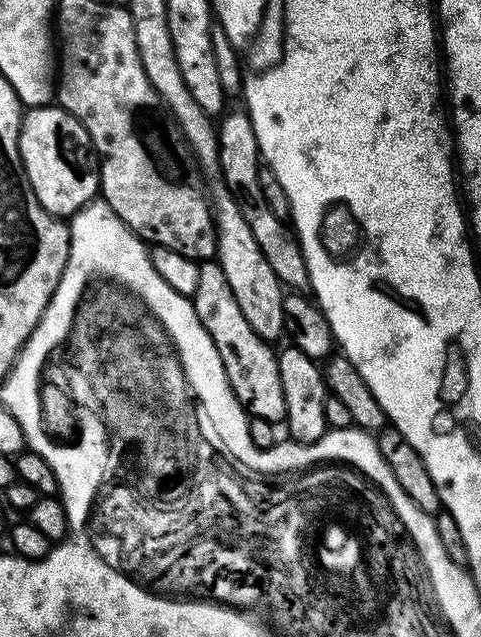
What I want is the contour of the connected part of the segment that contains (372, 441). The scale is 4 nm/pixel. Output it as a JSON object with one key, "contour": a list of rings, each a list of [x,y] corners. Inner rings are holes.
{"contour":[[[355,425],[348,428],[340,428],[339,430],[327,429],[326,434],[320,436],[320,440],[299,445],[297,449],[296,462],[299,467],[313,459],[319,460],[337,456],[348,458],[351,462],[361,467],[361,470],[365,471],[367,475],[372,476],[373,479],[378,479],[381,487],[389,493],[394,505],[398,507],[399,514],[402,514],[403,522],[406,522],[407,526],[410,527],[410,531],[415,536],[415,539],[418,540],[418,543],[422,544],[435,559],[440,560],[445,557],[445,550],[440,544],[440,532],[436,532],[435,515],[433,513],[429,514],[423,503],[412,500],[412,496],[408,496],[408,492],[404,492],[400,480],[392,472],[392,468],[388,468],[388,460],[384,460],[384,456],[380,456],[378,439],[371,431],[360,430]]]}

